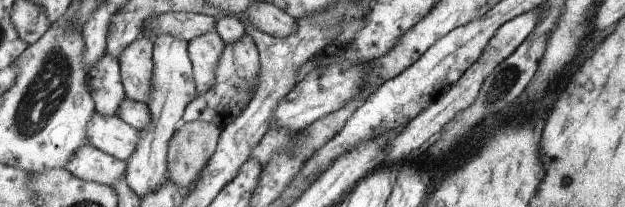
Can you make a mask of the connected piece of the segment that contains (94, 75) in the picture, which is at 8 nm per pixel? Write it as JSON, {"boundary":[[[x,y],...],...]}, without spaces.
{"boundary":[[[108,52],[103,55],[88,71],[88,85],[92,90],[96,102],[96,110],[108,117],[118,116],[120,106],[127,98],[126,90],[122,81],[120,60]]]}

